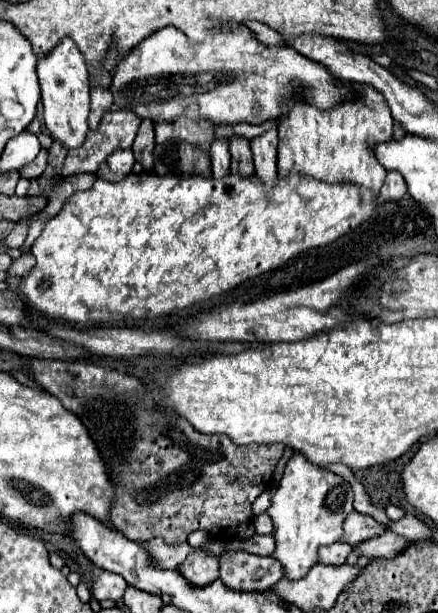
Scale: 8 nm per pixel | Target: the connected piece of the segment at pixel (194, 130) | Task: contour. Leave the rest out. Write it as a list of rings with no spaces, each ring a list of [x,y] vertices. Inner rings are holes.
[[[189,107],[187,113],[179,115],[179,119],[173,119],[171,123],[163,123],[163,119],[155,123],[155,141],[165,143],[169,139],[181,139],[209,153],[209,147],[215,141],[215,123],[201,119],[197,107]]]

